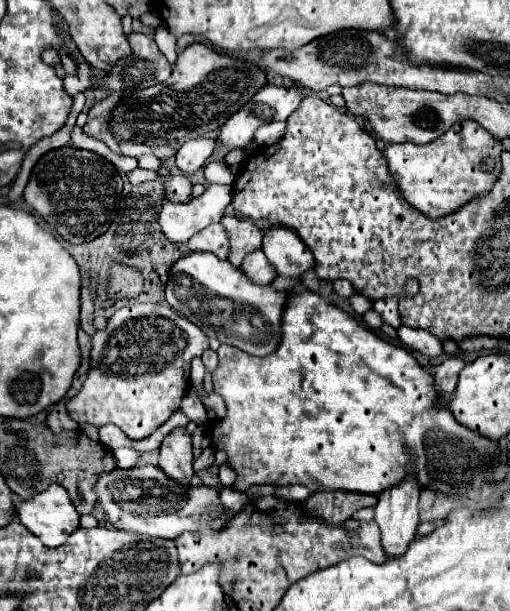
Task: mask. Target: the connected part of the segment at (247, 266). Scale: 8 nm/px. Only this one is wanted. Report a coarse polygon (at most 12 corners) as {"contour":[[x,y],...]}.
{"contour":[[261,251],[239,267],[255,285],[269,285],[275,271]]}

